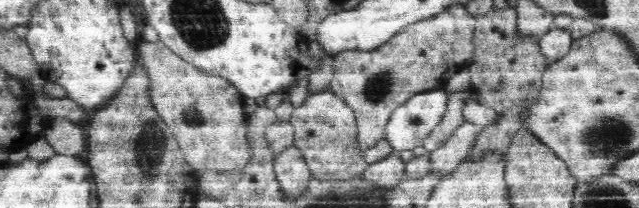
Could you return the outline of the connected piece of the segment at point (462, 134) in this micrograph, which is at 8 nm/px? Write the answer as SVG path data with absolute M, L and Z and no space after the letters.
M468 120L459 125L444 147L432 151L432 171L450 173L469 159L481 131L479 126Z

